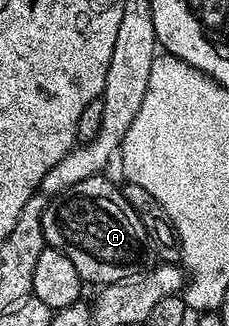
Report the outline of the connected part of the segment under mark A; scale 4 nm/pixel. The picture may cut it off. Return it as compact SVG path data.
M105 174L93 175L88 177L88 181L80 181L80 185L64 189L47 202L42 214L46 246L60 249L60 253L64 253L64 257L68 257L72 265L76 265L76 273L80 273L82 282L86 285L119 283L121 279L142 274L155 262L154 255L150 252L150 234L144 229L136 209L132 209L132 205L128 205L128 201L122 196L121 186L106 178Z

